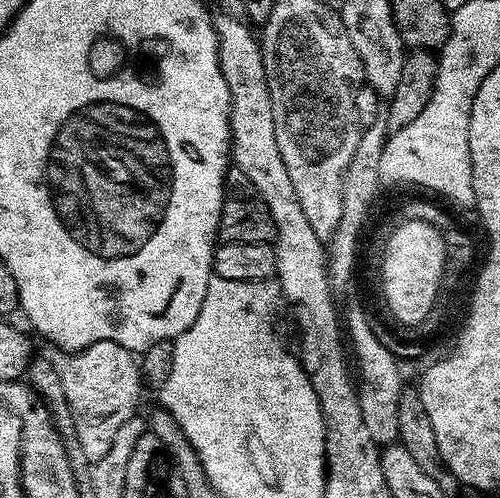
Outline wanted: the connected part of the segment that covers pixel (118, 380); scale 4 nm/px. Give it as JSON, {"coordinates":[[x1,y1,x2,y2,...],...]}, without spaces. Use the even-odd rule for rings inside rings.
{"coordinates":[[100,340,67,358,70,359,66,366,61,367,64,396,72,412,80,448,84,448,84,456,93,463,108,452,124,420,135,417,138,397,144,391,140,362,131,351,122,347,122,343,112,340]]}

